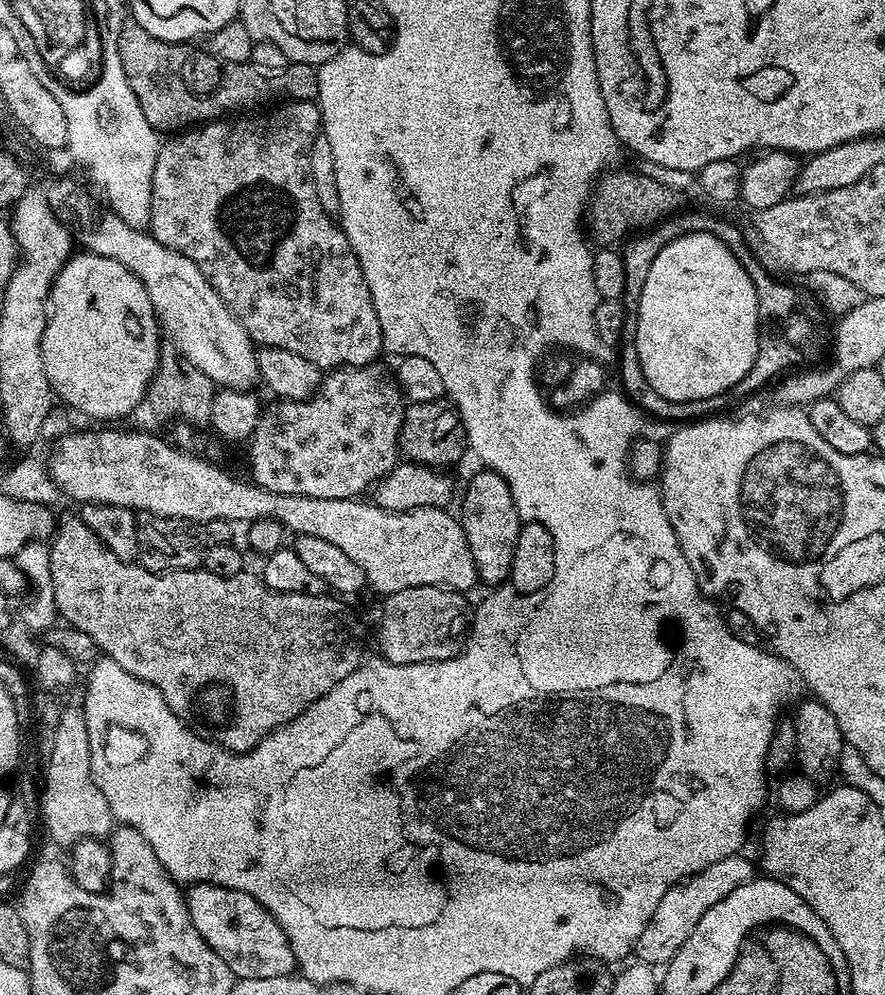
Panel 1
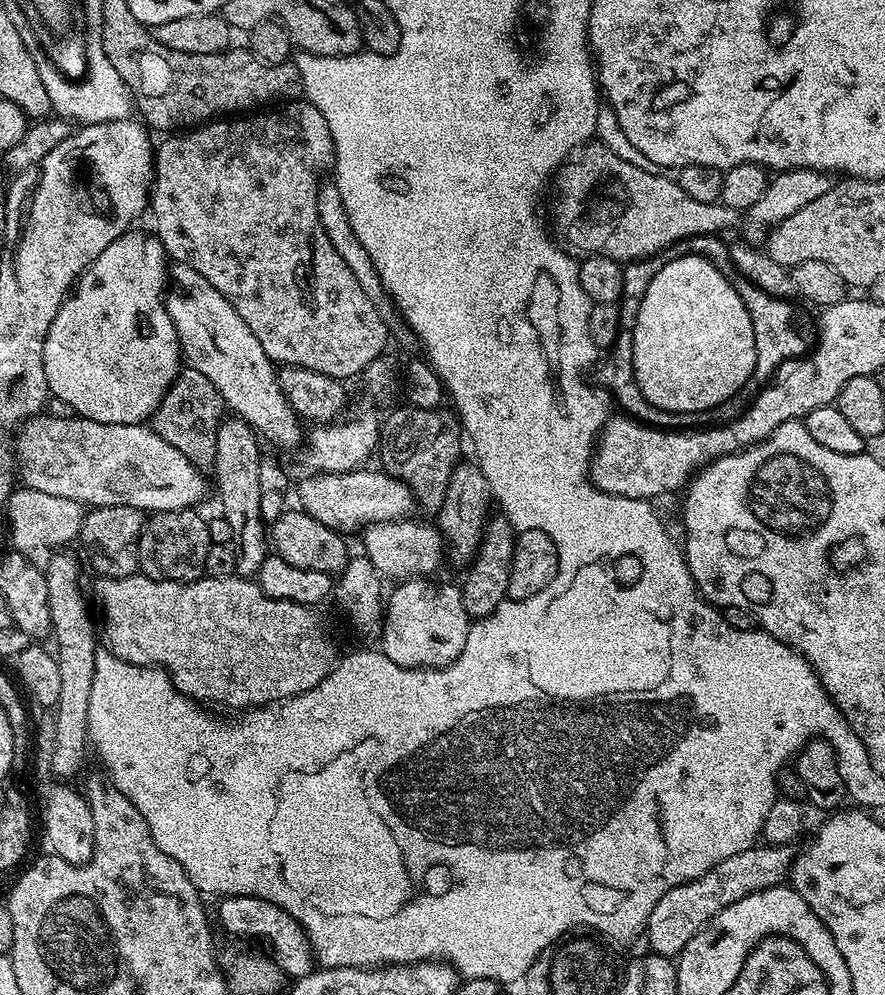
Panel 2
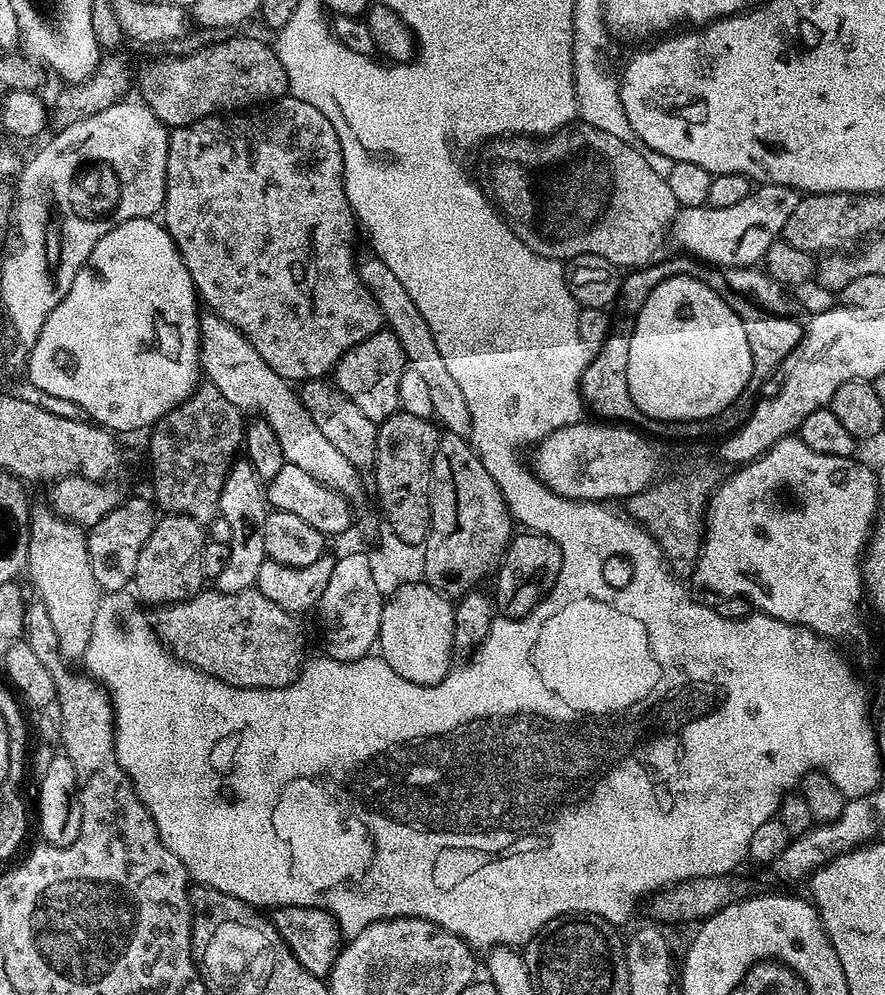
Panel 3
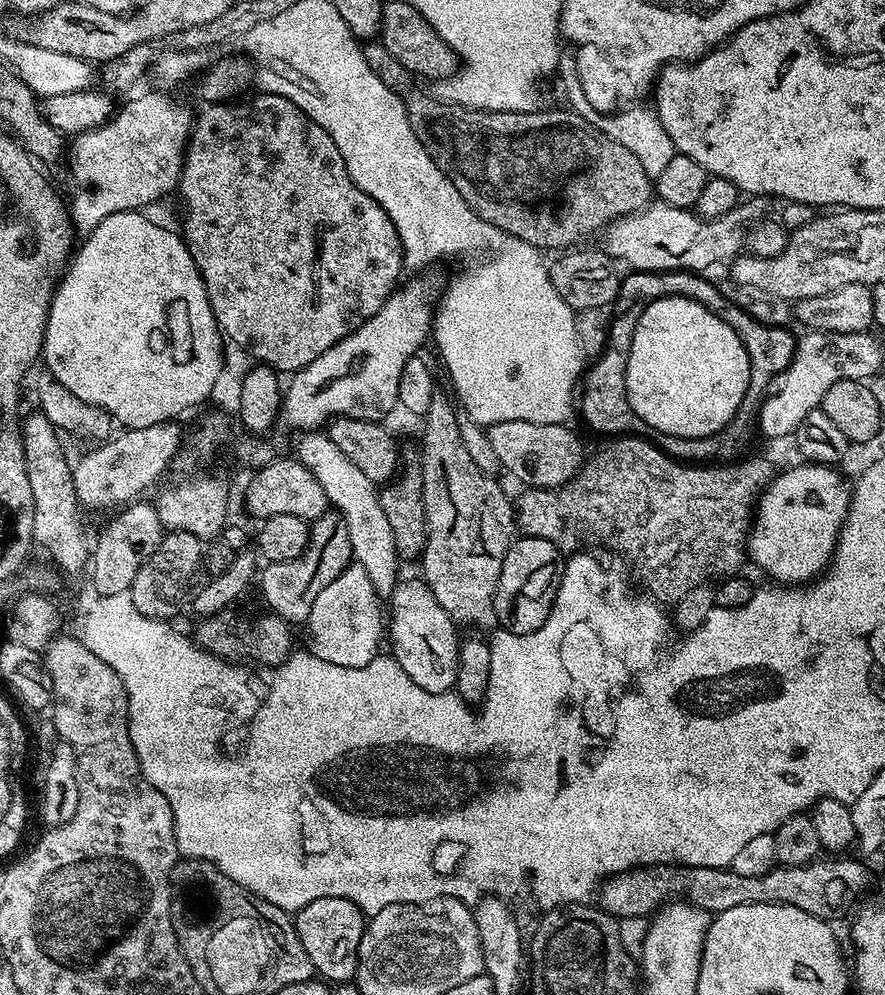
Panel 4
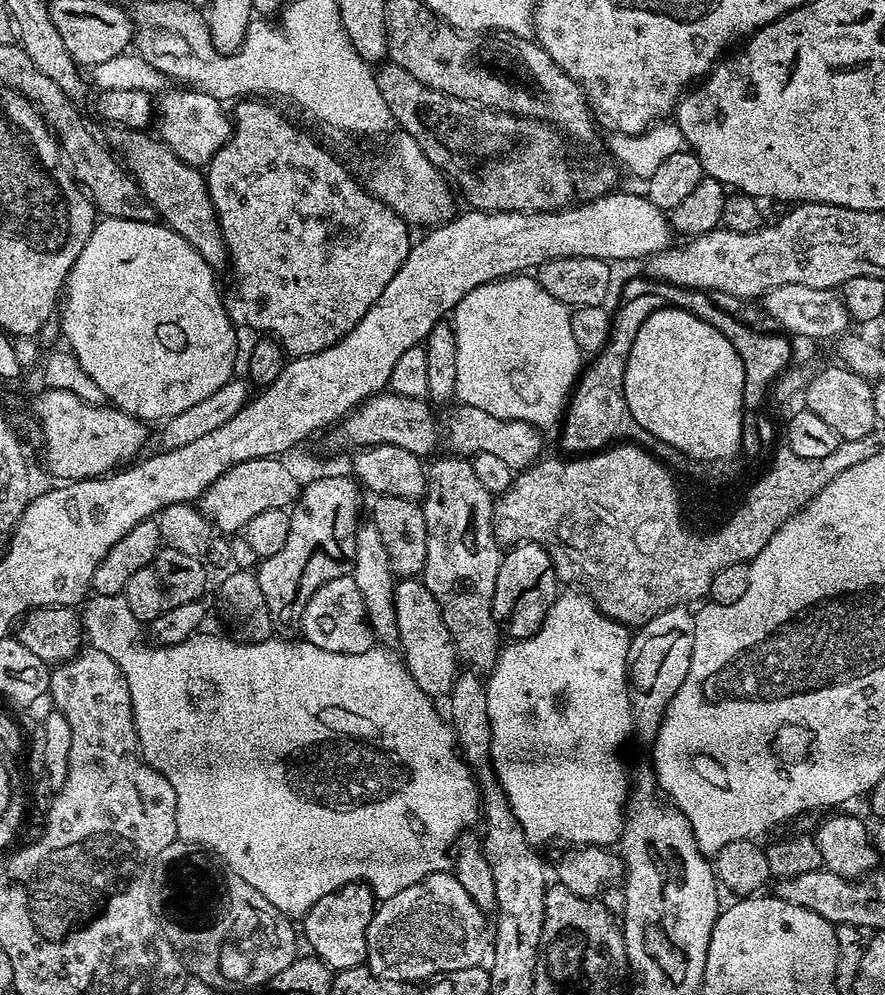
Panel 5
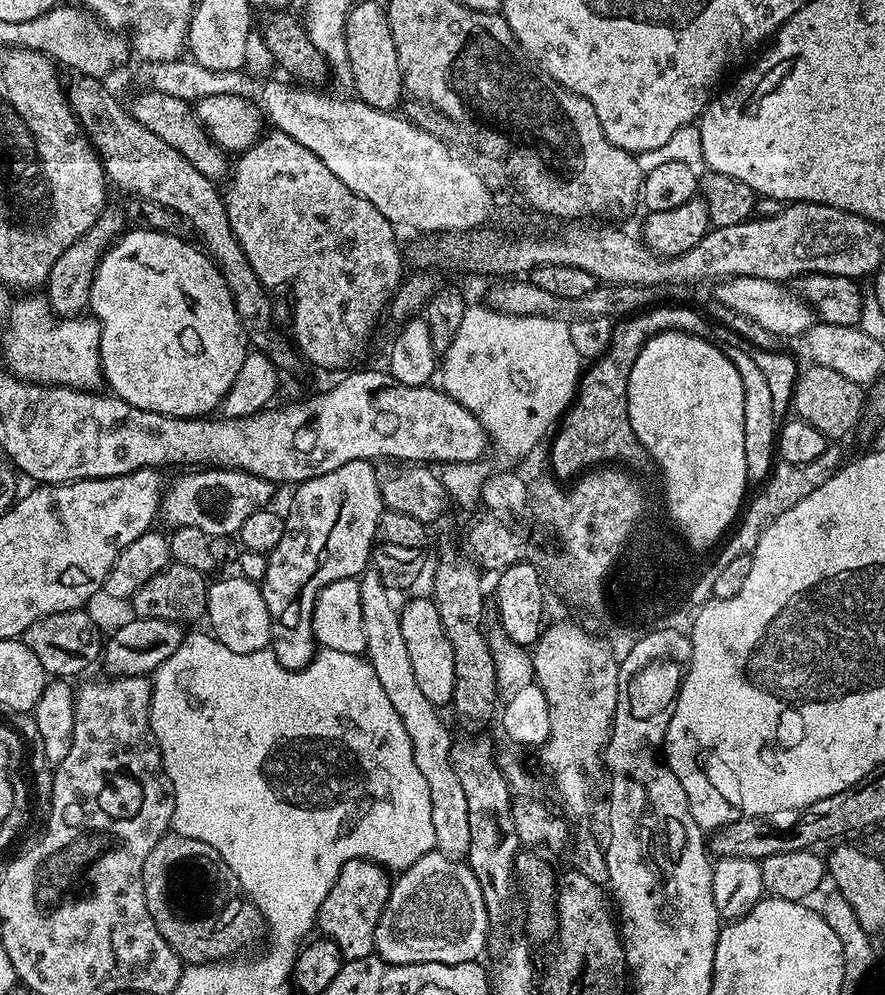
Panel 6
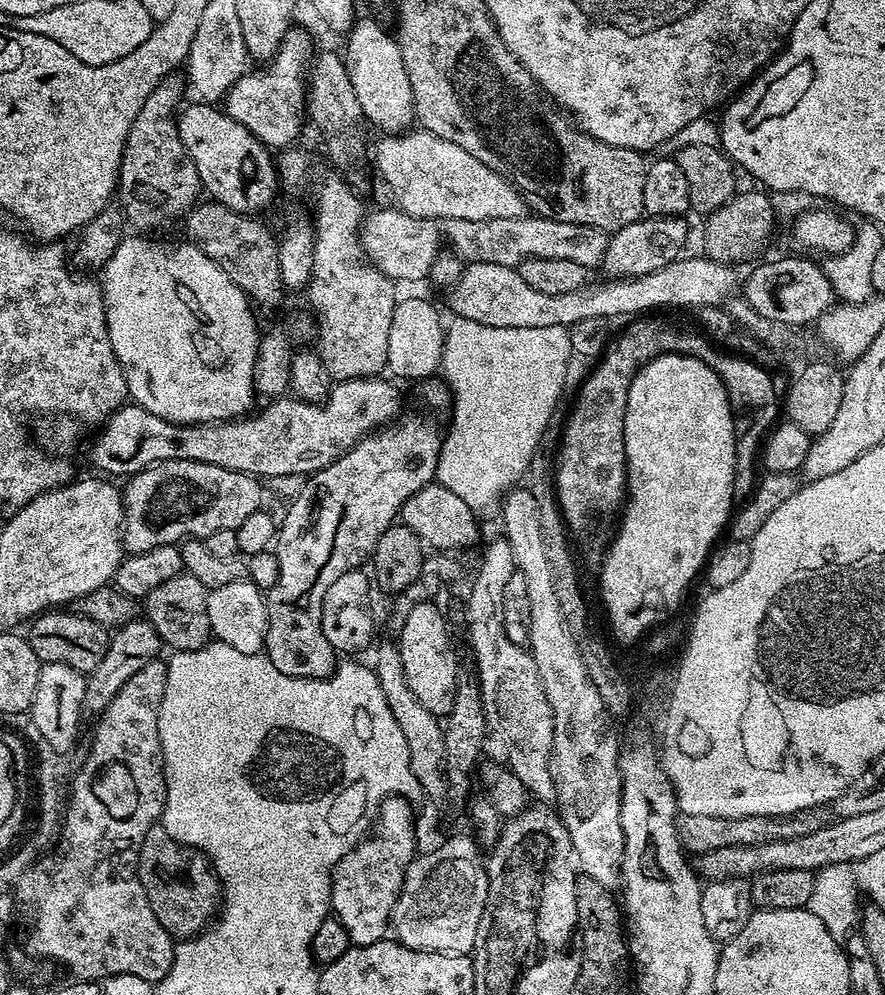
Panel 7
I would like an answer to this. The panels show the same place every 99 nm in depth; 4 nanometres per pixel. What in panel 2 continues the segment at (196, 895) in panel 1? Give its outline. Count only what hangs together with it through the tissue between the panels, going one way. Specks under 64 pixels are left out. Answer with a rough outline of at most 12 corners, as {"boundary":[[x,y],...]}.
{"boundary":[[226,896],[216,916],[232,936],[265,940],[288,978],[314,970],[312,944],[286,910]]}

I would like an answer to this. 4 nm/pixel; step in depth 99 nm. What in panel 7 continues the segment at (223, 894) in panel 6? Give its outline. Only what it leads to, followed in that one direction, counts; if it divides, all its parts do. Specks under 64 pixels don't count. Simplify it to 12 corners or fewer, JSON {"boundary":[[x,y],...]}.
{"boundary":[[146,830],[136,873],[173,938],[199,936],[222,903],[202,852]]}

